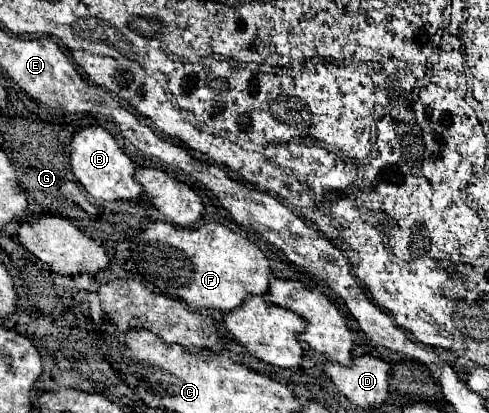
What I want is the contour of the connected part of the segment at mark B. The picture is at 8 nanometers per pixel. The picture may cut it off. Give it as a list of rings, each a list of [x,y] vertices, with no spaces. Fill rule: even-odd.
[[[88,125],[80,129],[70,143],[70,165],[76,175],[76,179],[88,189],[88,193],[94,199],[102,201],[130,201],[138,199],[142,195],[142,185],[136,183],[134,175],[138,171],[138,165],[118,147],[114,135],[110,135],[100,125]]]

